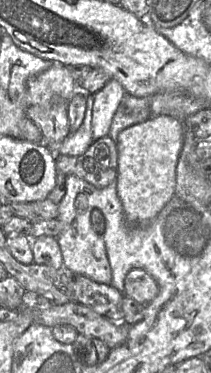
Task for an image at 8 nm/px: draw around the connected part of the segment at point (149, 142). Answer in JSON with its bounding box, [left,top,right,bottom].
[115,116,183,225]

